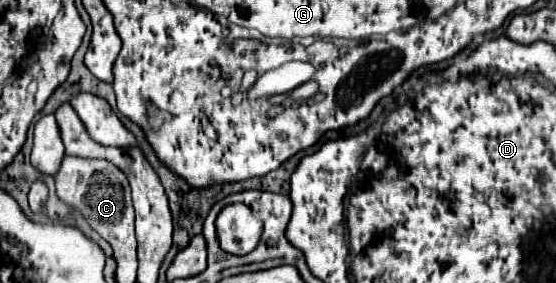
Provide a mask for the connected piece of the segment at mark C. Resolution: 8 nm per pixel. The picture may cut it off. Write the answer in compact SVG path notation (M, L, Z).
M65 155L61 169L55 175L57 197L67 205L79 209L89 225L105 239L115 251L117 265L137 265L137 245L135 245L135 227L133 227L133 205L131 189L125 173L115 169L113 163L101 159L83 159Z

